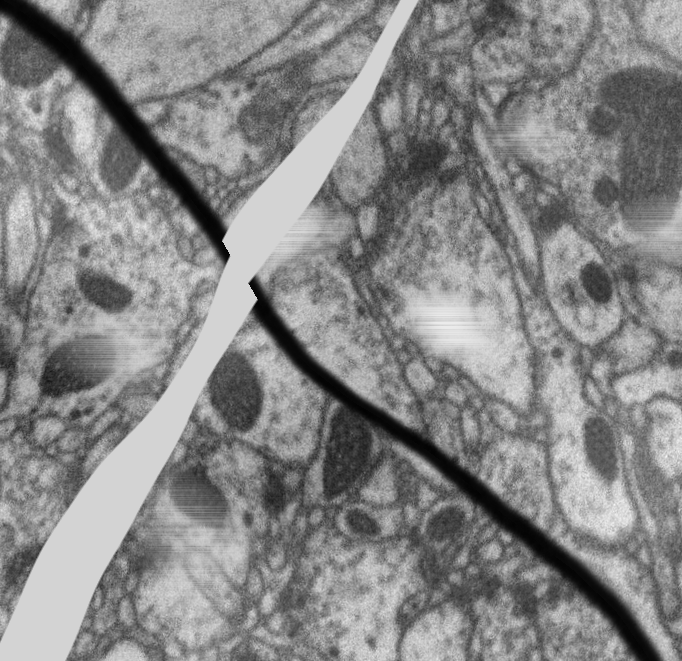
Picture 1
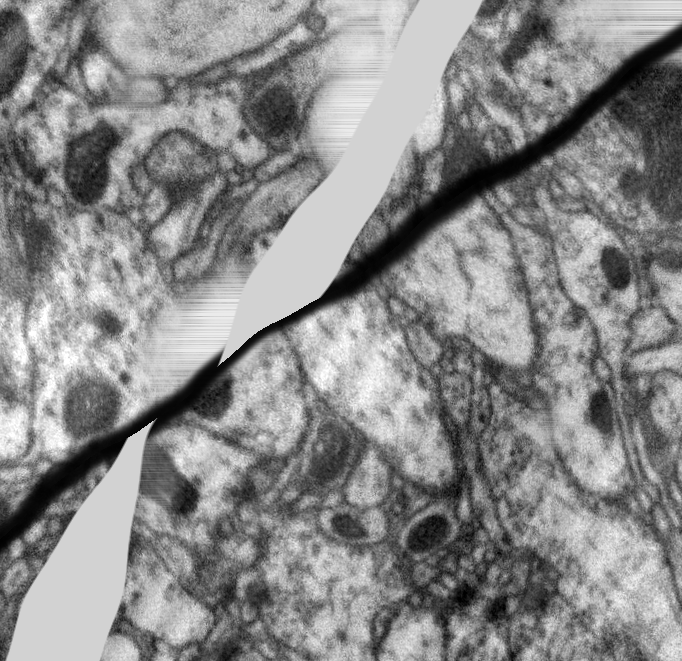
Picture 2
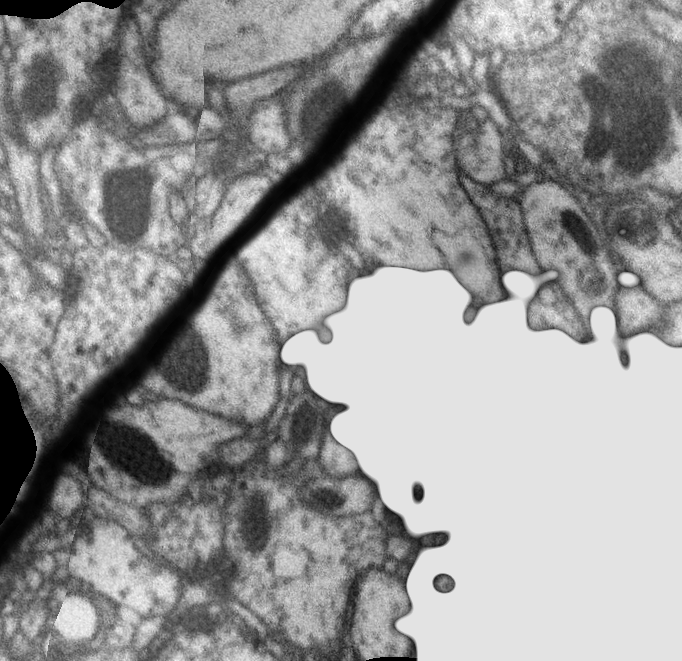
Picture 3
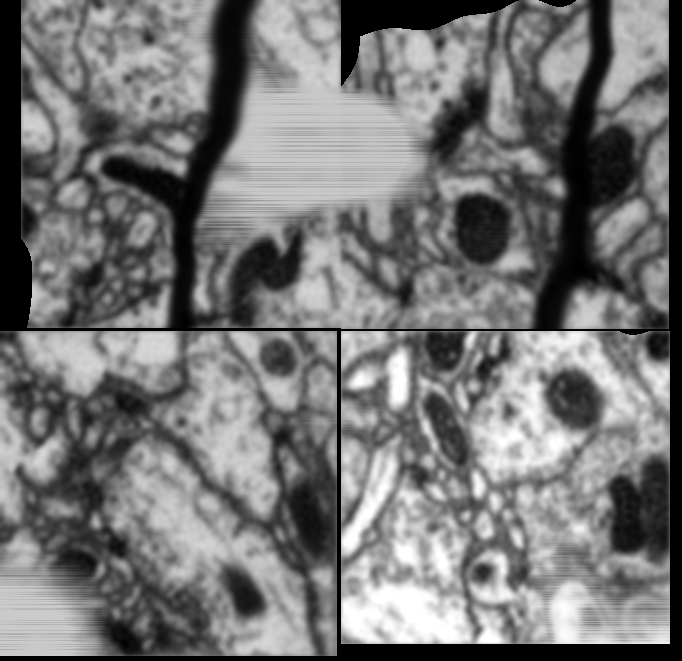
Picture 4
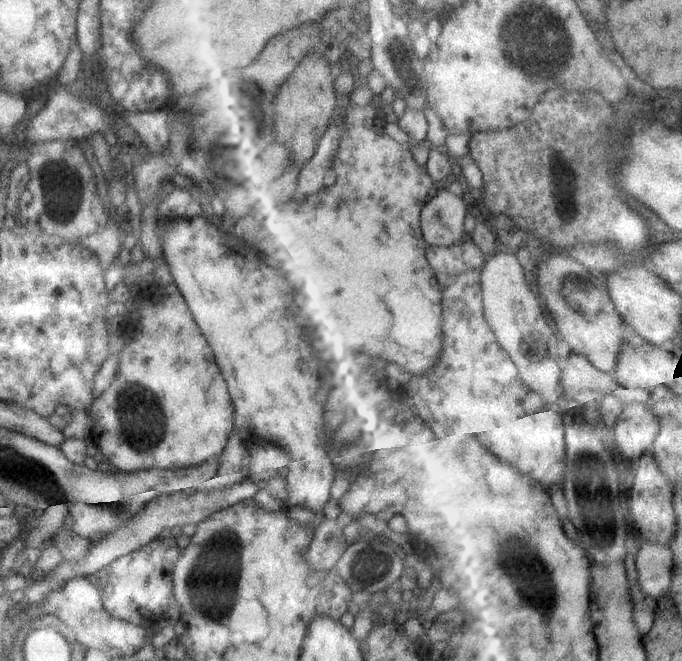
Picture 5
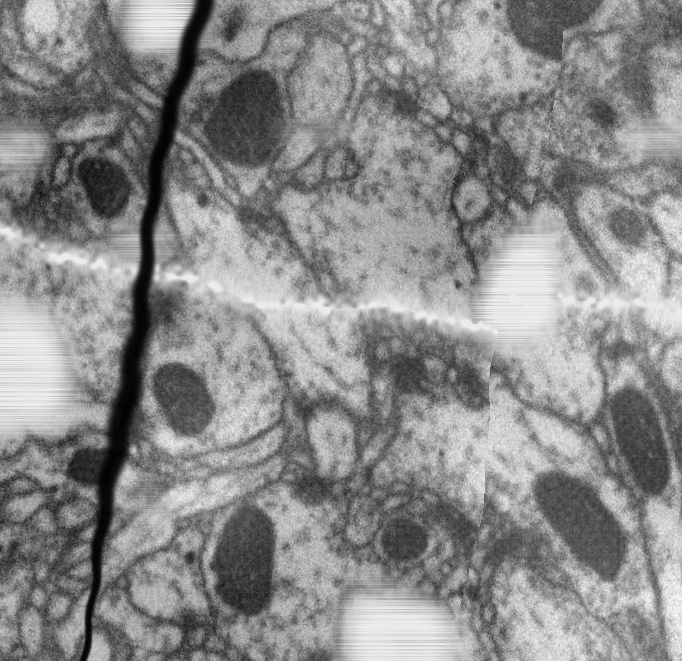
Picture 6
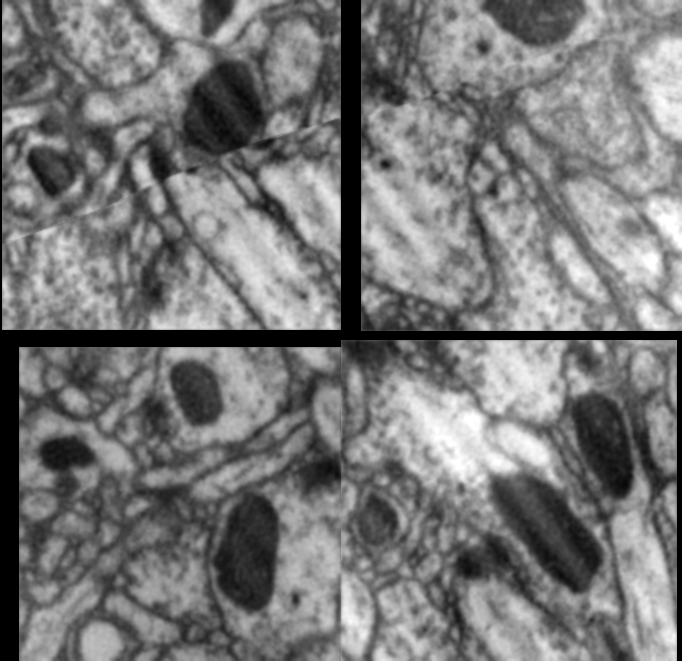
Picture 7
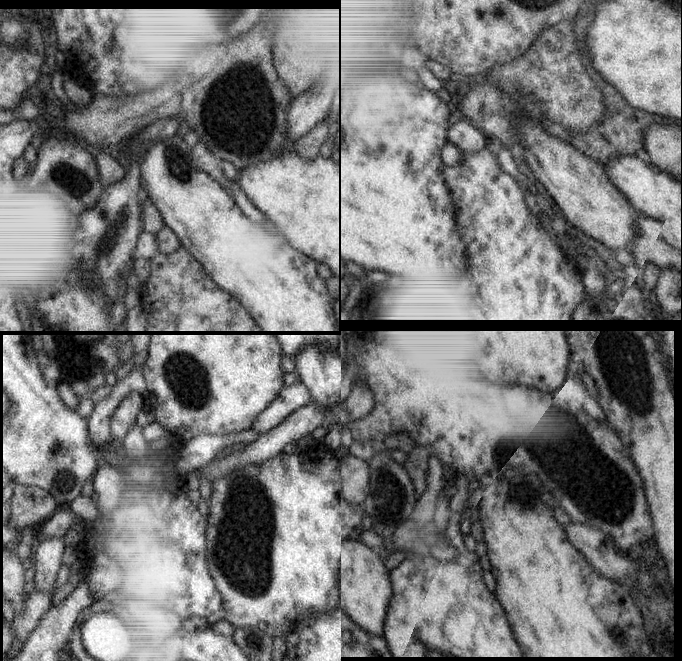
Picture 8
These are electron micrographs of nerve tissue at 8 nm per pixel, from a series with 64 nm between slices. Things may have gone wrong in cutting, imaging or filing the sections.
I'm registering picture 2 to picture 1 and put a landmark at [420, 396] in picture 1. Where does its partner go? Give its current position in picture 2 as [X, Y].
[431, 369]

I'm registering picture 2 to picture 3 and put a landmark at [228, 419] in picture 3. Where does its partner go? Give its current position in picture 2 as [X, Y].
[249, 443]

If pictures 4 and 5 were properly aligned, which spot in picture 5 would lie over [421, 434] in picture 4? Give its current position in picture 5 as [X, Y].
[380, 74]

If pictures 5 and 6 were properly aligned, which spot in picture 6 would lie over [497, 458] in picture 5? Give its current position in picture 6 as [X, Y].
[542, 412]

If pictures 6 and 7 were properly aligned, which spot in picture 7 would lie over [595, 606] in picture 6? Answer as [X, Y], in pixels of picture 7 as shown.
[564, 618]

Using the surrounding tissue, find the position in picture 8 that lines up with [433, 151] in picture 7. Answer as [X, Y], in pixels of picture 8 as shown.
[408, 131]

